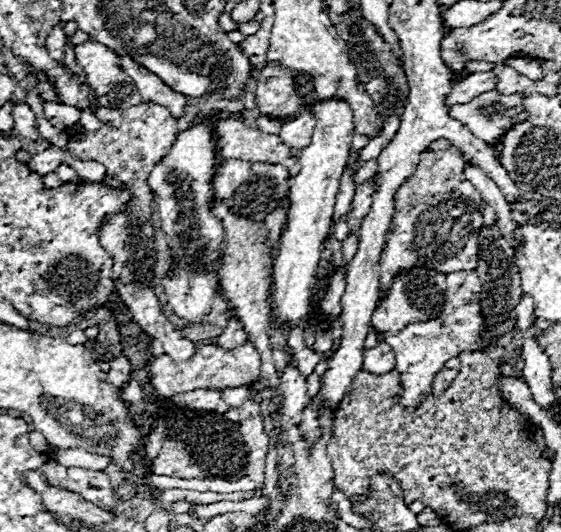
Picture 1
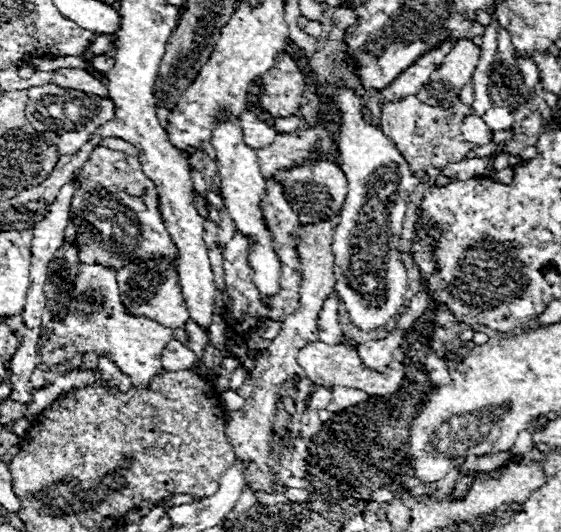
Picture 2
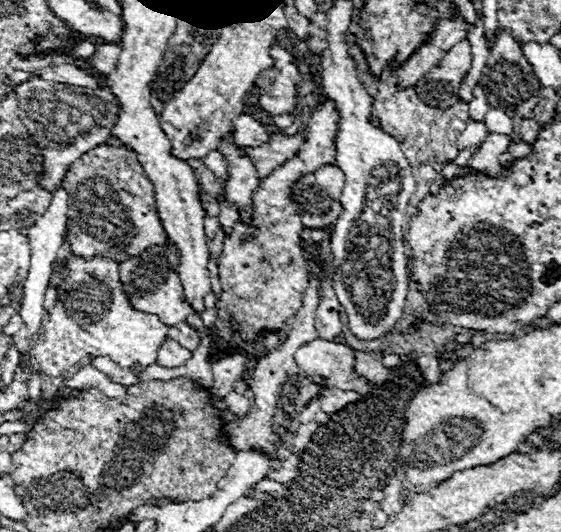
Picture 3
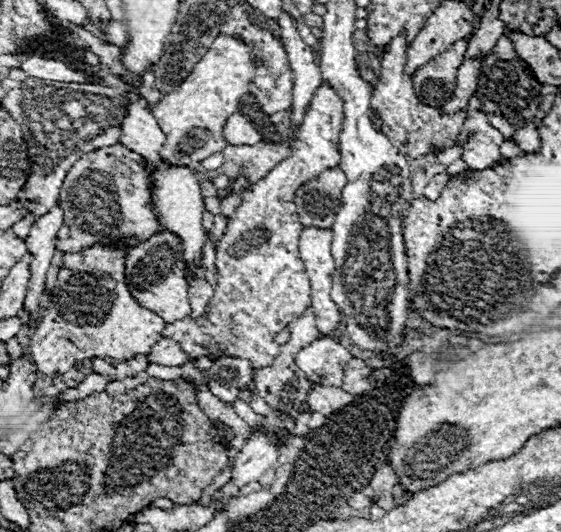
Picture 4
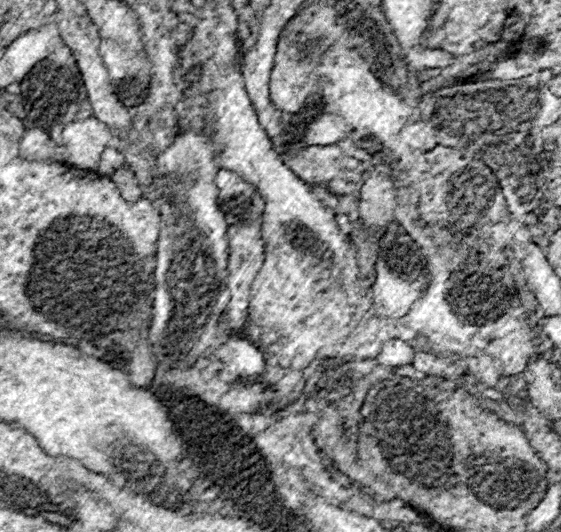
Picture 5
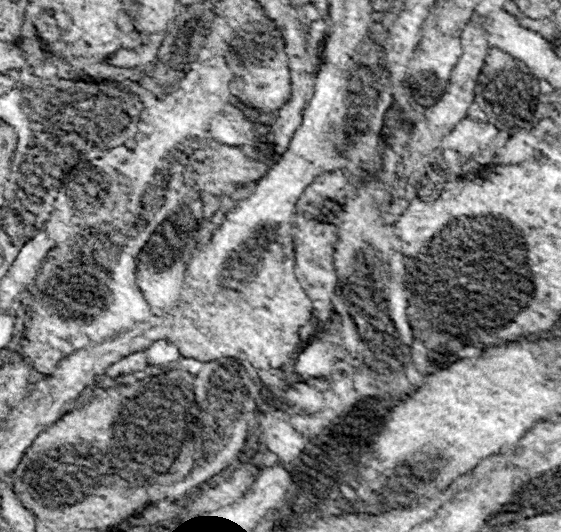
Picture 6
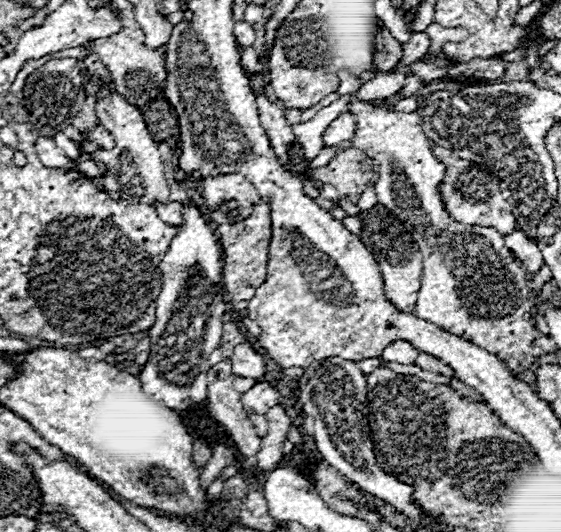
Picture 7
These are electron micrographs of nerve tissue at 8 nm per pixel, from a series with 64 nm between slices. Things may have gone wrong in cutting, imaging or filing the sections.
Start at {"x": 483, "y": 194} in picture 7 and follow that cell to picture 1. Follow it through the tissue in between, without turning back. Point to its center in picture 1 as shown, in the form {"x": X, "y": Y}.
{"x": 437, "y": 214}

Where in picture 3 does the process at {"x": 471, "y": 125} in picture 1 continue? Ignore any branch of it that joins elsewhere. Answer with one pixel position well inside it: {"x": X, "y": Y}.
{"x": 64, "y": 122}

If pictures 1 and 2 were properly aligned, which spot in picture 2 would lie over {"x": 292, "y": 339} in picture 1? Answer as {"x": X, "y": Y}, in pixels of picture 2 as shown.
{"x": 268, "y": 339}

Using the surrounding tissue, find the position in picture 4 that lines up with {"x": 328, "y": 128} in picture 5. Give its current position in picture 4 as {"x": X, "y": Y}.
{"x": 232, "y": 128}

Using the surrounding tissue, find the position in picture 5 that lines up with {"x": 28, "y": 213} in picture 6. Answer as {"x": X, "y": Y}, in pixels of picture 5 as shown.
{"x": 532, "y": 213}

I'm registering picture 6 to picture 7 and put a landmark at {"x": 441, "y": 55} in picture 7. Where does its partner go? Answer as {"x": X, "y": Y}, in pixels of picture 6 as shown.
{"x": 119, "y": 55}

